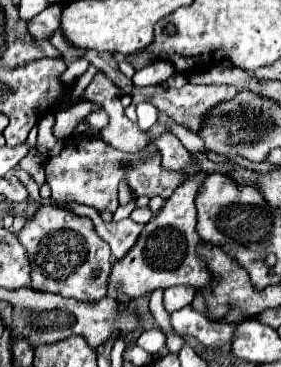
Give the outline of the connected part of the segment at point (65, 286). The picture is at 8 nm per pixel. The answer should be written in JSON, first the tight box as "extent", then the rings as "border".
{"extent":[18,204,114,302],"border":[[[42,204],[36,214],[26,220],[18,232],[18,240],[28,252],[32,288],[82,302],[98,302],[106,296],[106,278],[114,256],[110,254],[110,246],[98,238],[90,218]]]}

